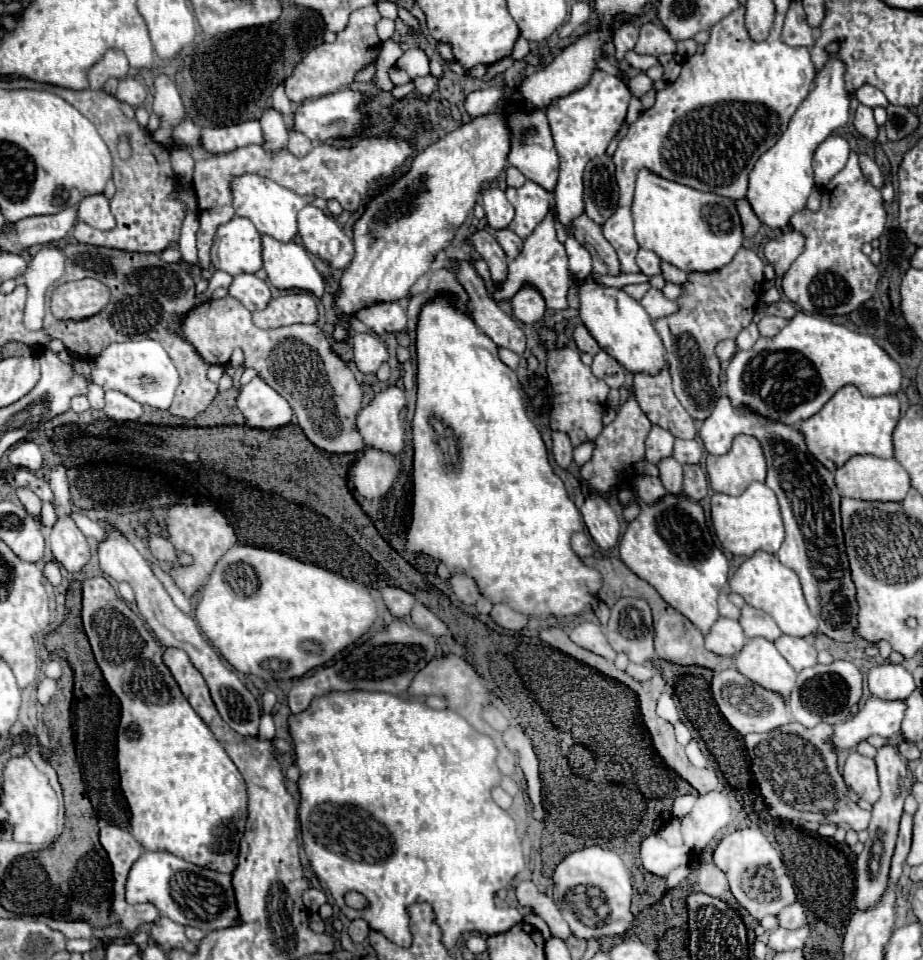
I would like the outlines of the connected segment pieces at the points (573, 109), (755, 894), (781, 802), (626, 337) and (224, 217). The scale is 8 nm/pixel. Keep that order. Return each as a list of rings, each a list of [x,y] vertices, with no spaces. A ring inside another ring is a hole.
[[[596,69],[582,89],[576,89],[566,97],[554,99],[552,105],[546,109],[556,151],[560,157],[560,177],[552,193],[558,207],[558,219],[566,229],[570,229],[570,221],[574,217],[584,213],[582,171],[590,159],[606,153],[608,143],[614,139],[614,135],[618,133],[618,129],[626,119],[628,99],[630,95],[624,81]]]
[[[746,827],[726,835],[714,851],[714,863],[728,877],[734,897],[756,919],[762,919],[766,915],[778,915],[784,907],[796,901],[796,893],[790,877],[786,875],[780,853],[772,847],[772,843],[762,835],[758,827]]]
[[[788,723],[768,733],[748,733],[744,741],[760,793],[774,817],[812,831],[822,823],[862,831],[866,829],[866,811],[848,797],[848,787],[838,773],[836,753],[826,743],[830,733],[832,725],[826,723],[816,725],[814,729],[800,723]]]
[[[586,279],[580,285],[578,297],[580,297],[580,317],[586,329],[598,341],[598,345],[610,357],[614,357],[624,369],[628,369],[630,373],[658,375],[666,367],[662,339],[658,337],[650,315],[636,299],[632,299],[620,289],[604,287],[592,279]]]
[[[388,133],[384,137],[360,137],[356,145],[342,149],[332,147],[328,143],[320,143],[304,157],[294,157],[290,151],[278,151],[270,155],[260,145],[246,145],[226,155],[210,155],[206,159],[196,161],[192,185],[196,191],[198,213],[200,213],[200,231],[198,231],[200,267],[202,269],[210,267],[210,245],[216,227],[234,217],[232,195],[228,187],[234,175],[256,173],[262,177],[270,177],[278,185],[292,189],[298,195],[316,195],[326,201],[336,199],[346,211],[354,213],[364,201],[372,197],[372,185],[392,177],[392,173],[400,165],[404,165],[404,161],[410,157],[414,157],[414,145],[406,139]]]

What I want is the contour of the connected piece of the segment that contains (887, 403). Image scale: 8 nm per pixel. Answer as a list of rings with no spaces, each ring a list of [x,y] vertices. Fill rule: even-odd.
[[[844,385],[814,417],[800,423],[810,453],[830,471],[842,467],[852,455],[874,455],[890,459],[892,431],[900,419],[900,401],[896,395],[864,397],[854,385]]]

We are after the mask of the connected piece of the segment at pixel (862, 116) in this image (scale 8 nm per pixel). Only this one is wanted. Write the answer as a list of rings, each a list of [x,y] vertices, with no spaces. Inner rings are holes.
[[[858,105],[856,109],[856,117],[854,117],[854,127],[860,135],[868,137],[868,139],[876,139],[878,135],[878,125],[874,121],[874,115],[872,115],[872,109],[866,107],[866,105]]]

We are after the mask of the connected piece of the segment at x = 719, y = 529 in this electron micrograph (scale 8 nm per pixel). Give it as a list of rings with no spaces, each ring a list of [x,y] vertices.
[[[752,483],[742,495],[732,497],[724,493],[712,495],[712,523],[722,547],[734,555],[750,557],[756,551],[778,553],[784,541],[784,525],[776,495],[764,483]]]

